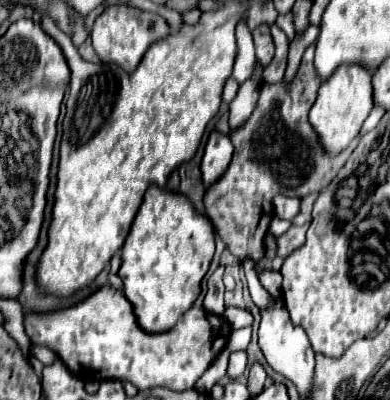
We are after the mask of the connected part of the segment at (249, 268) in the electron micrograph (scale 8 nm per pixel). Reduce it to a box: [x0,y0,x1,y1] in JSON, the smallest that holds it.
[243,259,277,308]

